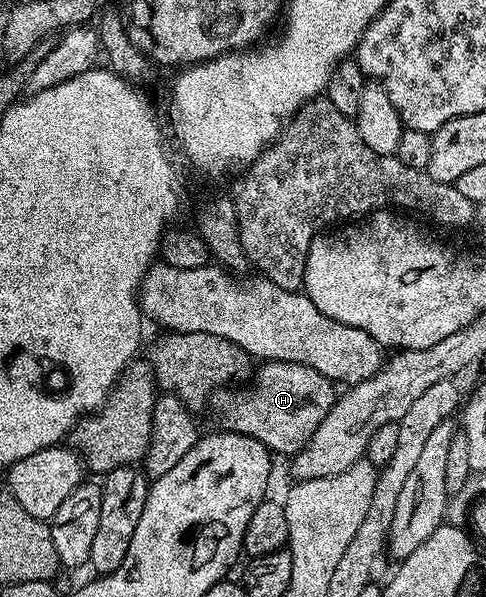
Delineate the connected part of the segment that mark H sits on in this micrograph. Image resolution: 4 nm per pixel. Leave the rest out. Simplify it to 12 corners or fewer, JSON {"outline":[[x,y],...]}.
{"outline":[[266,361],[216,391],[226,431],[295,455],[339,397],[307,364]]}

